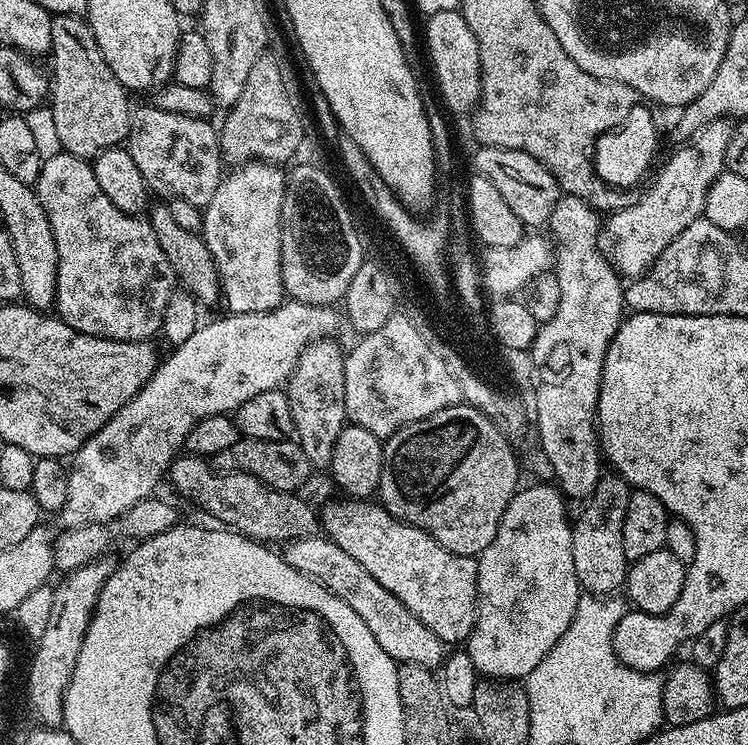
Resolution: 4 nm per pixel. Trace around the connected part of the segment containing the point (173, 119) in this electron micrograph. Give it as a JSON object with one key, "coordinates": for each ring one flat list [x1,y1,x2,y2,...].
{"coordinates":[[153,106,132,108,126,147,153,195,190,202,199,208,208,204,222,179,218,132,208,124,209,121,202,117,188,117]]}

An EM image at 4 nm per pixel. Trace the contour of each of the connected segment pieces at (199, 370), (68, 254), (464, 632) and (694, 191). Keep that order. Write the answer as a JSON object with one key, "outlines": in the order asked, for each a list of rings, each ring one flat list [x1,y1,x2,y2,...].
{"outlines":[[[288,300,269,312,234,312,224,314,221,320,201,323,186,342,175,345,172,353,157,363,156,372,146,386,142,386,142,390,122,405,104,423,102,430,95,432,71,457,66,502,58,513,59,527,106,524,128,512,138,502,149,499,160,479,169,475,172,462,185,447,192,427,207,416,235,413,242,402,250,402,254,394,280,388,291,376,305,345,335,333,332,331,336,328,336,316,332,312,335,311,323,304]],[[63,150,51,153,41,163,34,187,56,239,55,315,82,334,122,342,151,341,152,335,160,332,166,302,170,302,170,294,178,284,162,246,158,246,158,238,154,238,151,223,147,219,139,220,139,215,118,210,102,194,91,163,83,156]],[[339,499,319,509,323,535,374,574,374,579,382,582,422,626,430,626,443,644,463,645,476,621,476,560,446,550,428,532,394,518,379,502]],[[721,118,704,125,669,158,656,181,621,212,613,214,602,224,602,248,611,265,624,278,643,276,652,264,690,226,701,219,706,194,721,172,725,171,726,146,732,137,727,119]]]}

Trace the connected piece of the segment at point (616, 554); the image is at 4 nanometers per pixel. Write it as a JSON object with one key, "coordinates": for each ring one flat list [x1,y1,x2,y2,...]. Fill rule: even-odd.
{"coordinates":[[601,475,598,486,583,501,580,517,570,528,570,547,574,554,574,574,585,593,607,597,616,587,625,583,630,561,622,550,622,522,626,518,626,506,630,486,621,476]]}

